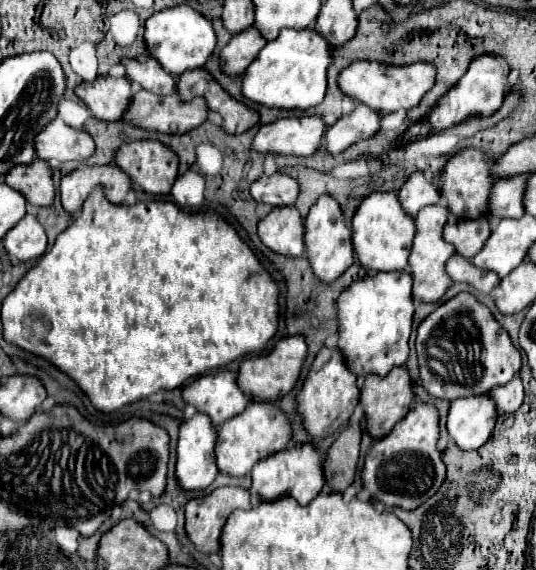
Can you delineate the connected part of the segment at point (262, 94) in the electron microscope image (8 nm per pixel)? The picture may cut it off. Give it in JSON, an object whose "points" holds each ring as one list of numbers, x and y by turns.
{"points":[[285,29,275,41,269,41,245,69,241,77,241,95,251,103,259,103,269,109,311,109,325,97,329,63,331,47,313,29]]}

